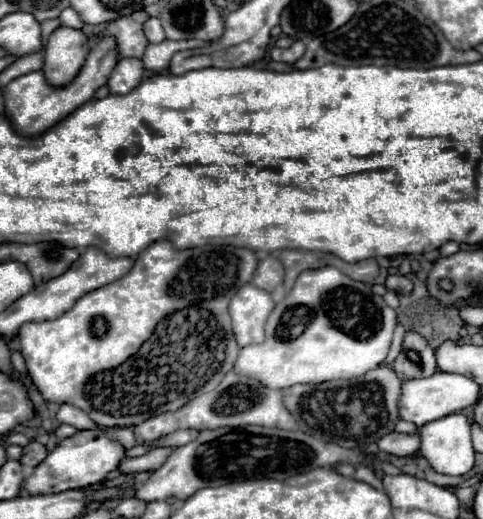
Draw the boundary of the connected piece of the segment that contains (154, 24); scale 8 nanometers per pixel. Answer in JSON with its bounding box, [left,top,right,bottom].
[144,18,166,44]

